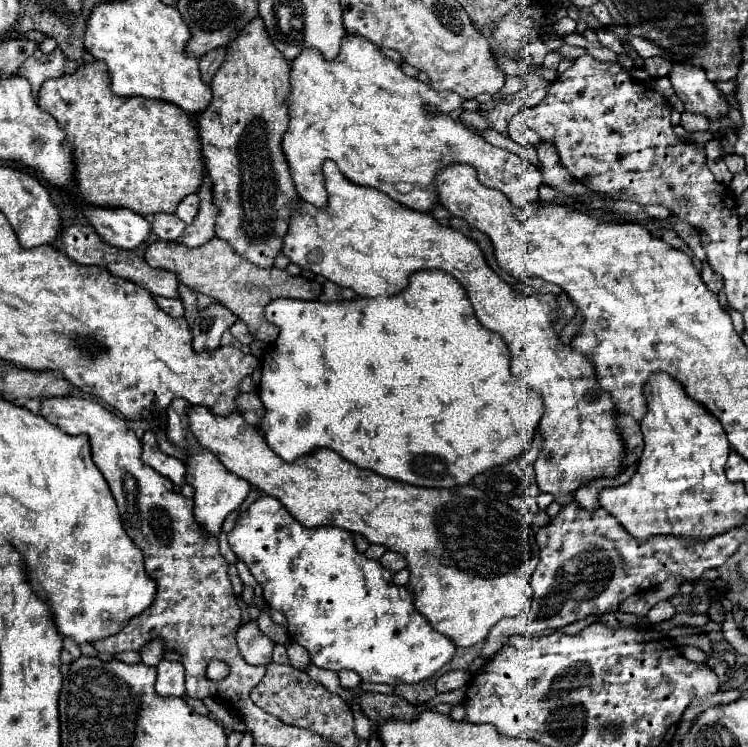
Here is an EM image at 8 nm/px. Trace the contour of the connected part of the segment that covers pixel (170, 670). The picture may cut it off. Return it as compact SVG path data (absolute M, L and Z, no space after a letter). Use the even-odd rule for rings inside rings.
M161 660L157 664L155 690L159 696L183 696L185 694L185 668L181 662Z

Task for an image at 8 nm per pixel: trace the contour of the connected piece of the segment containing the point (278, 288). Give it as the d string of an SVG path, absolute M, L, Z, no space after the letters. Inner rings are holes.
M213 238L205 242L199 248L187 248L177 242L165 242L157 240L147 246L143 254L145 262L155 268L171 270L179 276L181 284L211 296L213 300L221 302L225 308L229 308L239 320L243 320L249 328L249 334L265 344L271 344L277 338L277 328L269 324L263 316L263 308L275 300L275 298L297 298L297 300L317 300L321 294L321 284L317 280L307 280L303 276L291 276L287 270L279 268L257 268L237 256L233 248L221 240Z

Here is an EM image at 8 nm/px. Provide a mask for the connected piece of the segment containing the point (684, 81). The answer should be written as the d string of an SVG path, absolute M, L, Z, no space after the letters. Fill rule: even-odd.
M673 64L673 72L669 72L669 80L675 88L675 94L685 104L685 110L701 112L717 122L719 114L727 112L727 102L723 94L715 88L713 82L707 80L707 72L693 64Z

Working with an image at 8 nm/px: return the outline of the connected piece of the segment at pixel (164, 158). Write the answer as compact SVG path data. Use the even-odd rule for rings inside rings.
M95 60L81 64L73 74L47 80L39 90L37 102L67 132L65 142L71 144L75 160L75 194L83 202L95 206L123 206L141 216L149 216L159 212L175 212L183 196L199 190L203 180L203 156L191 116L171 102L141 96L123 98L113 94L107 66L103 62Z

